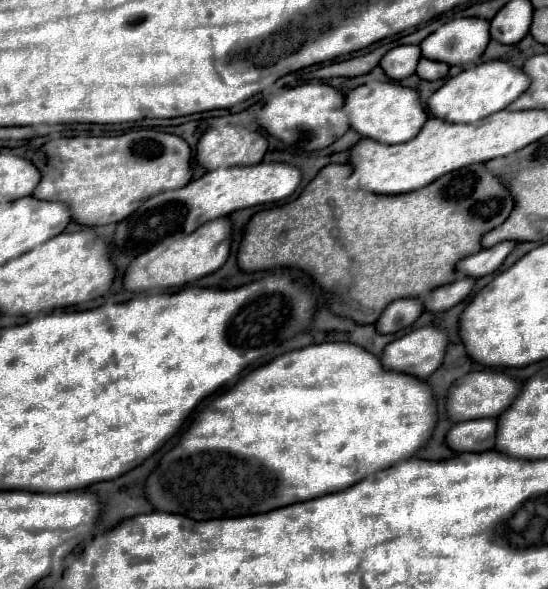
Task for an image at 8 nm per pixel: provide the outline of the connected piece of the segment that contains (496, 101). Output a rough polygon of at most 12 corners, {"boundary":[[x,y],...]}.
{"boundary":[[503,60],[449,78],[431,116],[477,122],[507,108],[529,78]]}

